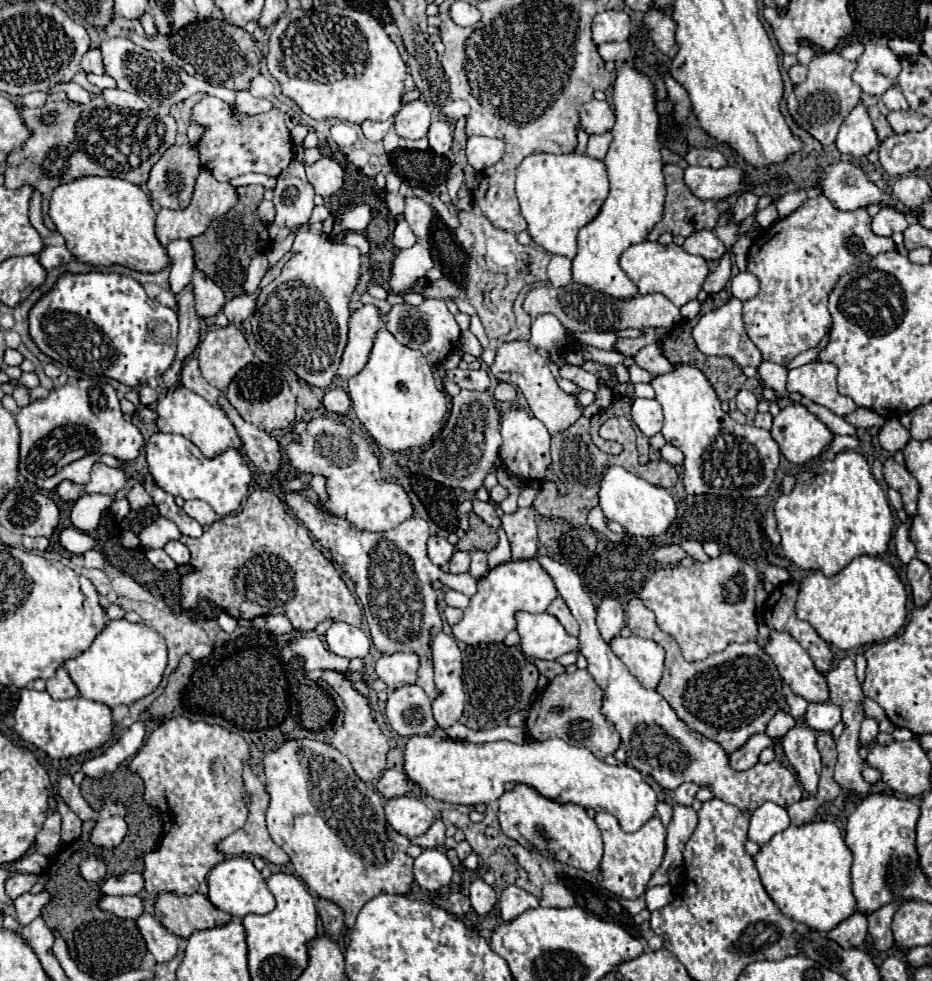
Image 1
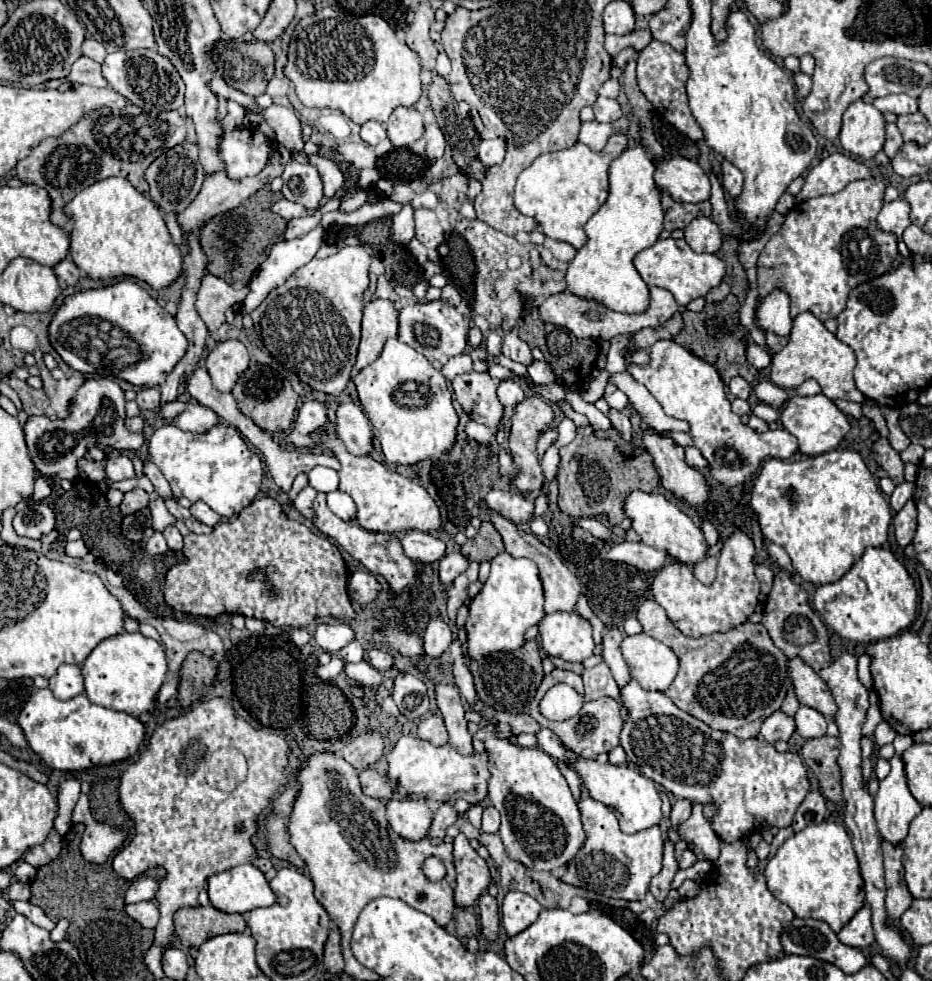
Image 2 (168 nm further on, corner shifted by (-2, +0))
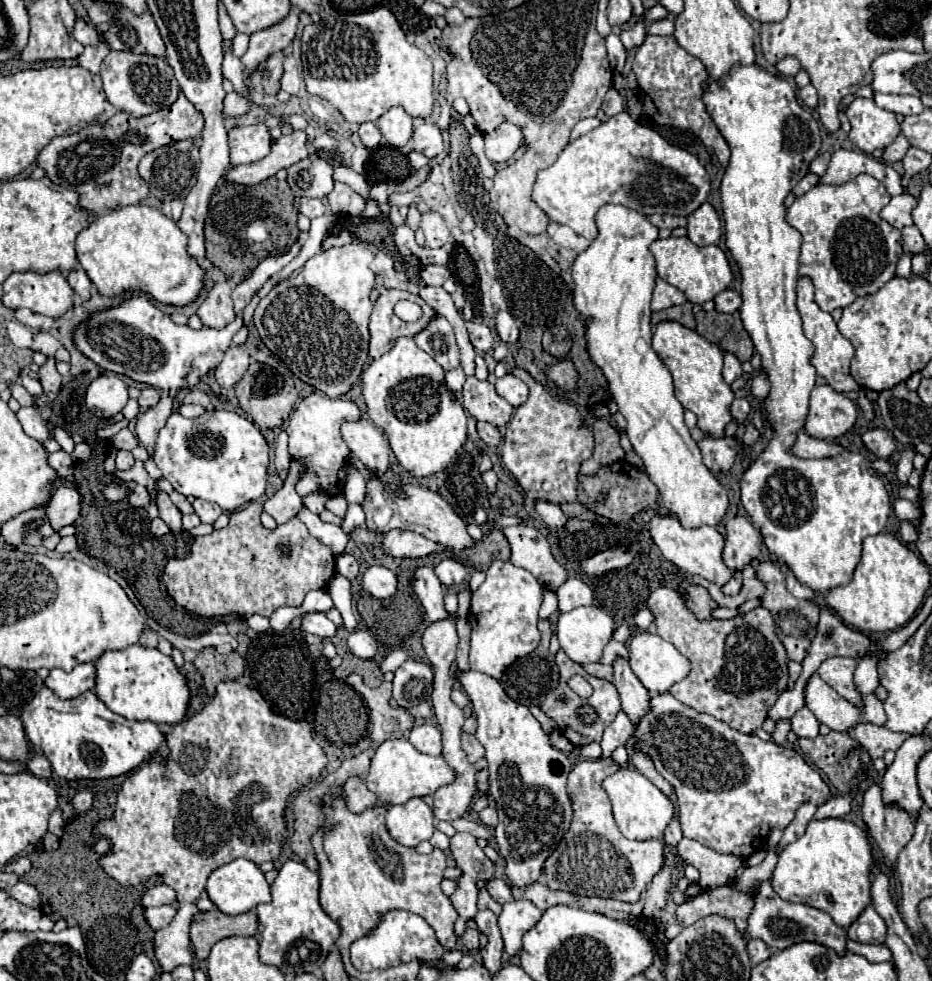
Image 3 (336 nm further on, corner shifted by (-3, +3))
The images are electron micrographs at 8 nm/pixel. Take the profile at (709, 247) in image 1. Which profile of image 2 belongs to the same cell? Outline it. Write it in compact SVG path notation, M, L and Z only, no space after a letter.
M700 216L694 218L686 228L686 242L694 252L718 252L718 248L722 246L722 232L718 228L718 224L712 218Z

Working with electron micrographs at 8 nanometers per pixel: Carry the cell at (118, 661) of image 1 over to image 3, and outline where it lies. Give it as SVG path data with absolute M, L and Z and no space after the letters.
M131 645L119 651L105 651L97 661L95 695L117 715L135 721L153 723L179 723L185 717L189 703L189 689L185 677L175 667L173 659L159 649L147 649L143 645Z

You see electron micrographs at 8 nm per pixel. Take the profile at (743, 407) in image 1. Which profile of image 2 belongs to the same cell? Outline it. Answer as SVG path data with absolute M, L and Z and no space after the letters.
M734 376L734 378L730 380L728 388L730 388L730 392L732 392L736 398L742 398L742 400L748 400L748 396L752 394L750 384L748 384L744 378L740 378L740 376Z

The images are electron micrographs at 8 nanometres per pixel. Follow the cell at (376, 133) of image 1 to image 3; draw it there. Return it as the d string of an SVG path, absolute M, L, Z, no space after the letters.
M369 121L369 123L363 123L359 127L359 137L361 137L361 141L365 143L367 149L375 149L379 145L379 141L381 141L381 131L379 131L379 127L375 123Z

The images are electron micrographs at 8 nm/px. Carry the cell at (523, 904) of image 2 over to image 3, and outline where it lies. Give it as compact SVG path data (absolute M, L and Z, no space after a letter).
M515 899L503 905L499 915L499 929L505 941L505 951L509 955L517 955L521 951L521 937L529 931L541 917L541 911L533 901Z

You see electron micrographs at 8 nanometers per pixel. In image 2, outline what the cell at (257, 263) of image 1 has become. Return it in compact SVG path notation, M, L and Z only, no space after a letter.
M206 274L202 278L202 286L198 290L196 298L196 310L200 318L206 322L208 330L214 332L226 322L226 310L234 304L242 304L246 298L248 288L234 290L230 284L226 284L222 278L214 274Z

